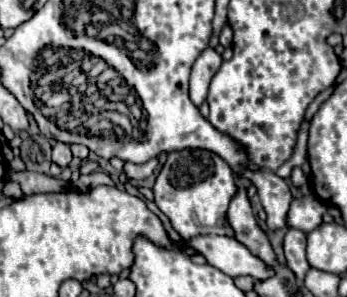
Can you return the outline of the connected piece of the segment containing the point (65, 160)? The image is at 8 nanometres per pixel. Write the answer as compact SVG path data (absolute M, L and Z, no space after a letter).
M57 142L55 146L53 146L53 162L55 164L59 164L61 168L67 168L67 164L71 162L71 148L69 148L69 144L63 144L63 142Z

